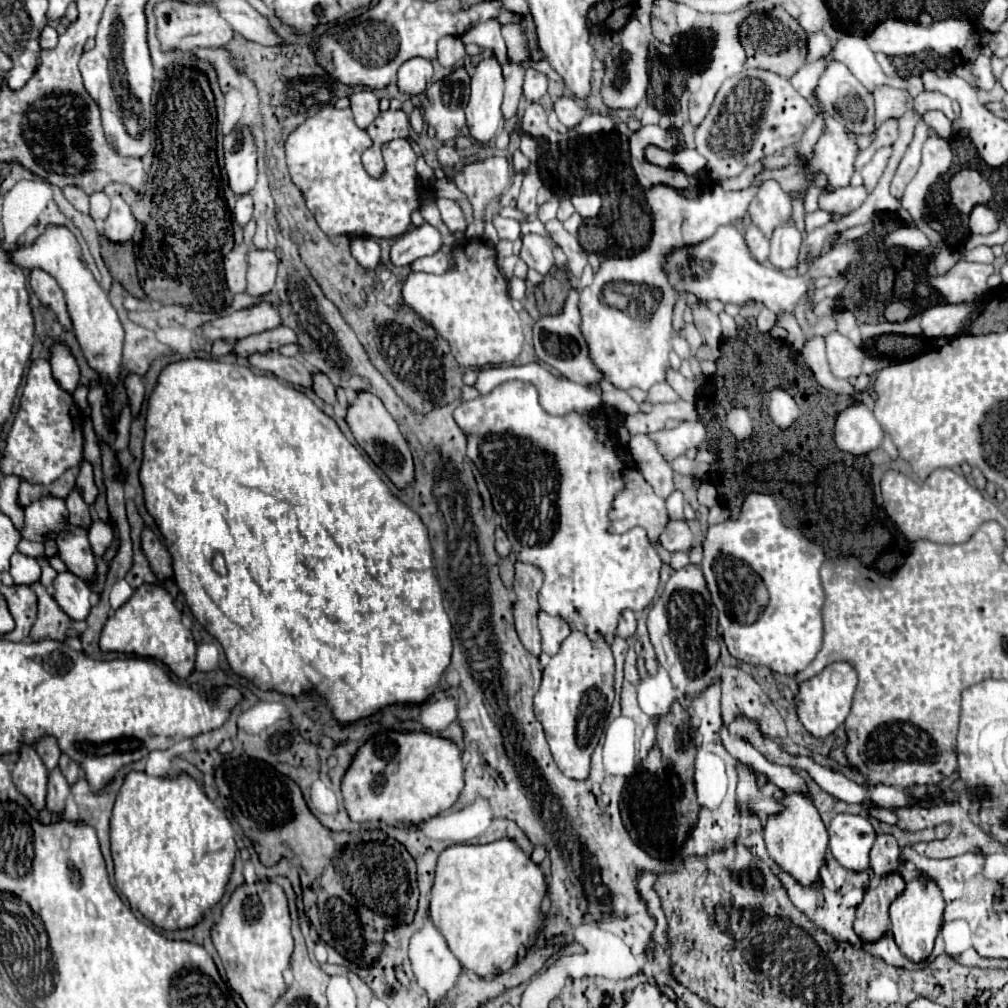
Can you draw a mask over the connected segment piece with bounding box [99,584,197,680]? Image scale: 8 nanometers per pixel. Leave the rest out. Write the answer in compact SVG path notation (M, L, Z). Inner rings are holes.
M143 584L135 590L131 600L107 620L101 632L101 652L123 652L143 658L161 660L169 670L185 680L195 666L195 638L181 622L181 612L175 608L173 596L159 584Z

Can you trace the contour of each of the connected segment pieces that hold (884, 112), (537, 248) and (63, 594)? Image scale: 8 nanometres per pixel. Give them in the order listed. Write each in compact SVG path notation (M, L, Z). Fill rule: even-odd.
M875 88L875 122L881 126L889 118L897 118L913 108L913 98L907 90Z
M527 234L523 236L523 250L519 254L529 268L537 270L541 276L547 276L553 266L555 266L555 258L553 258L553 250L549 248L549 244L537 236L537 234Z
M61 572L55 576L53 580L53 588L55 588L55 602L59 604L59 608L71 618L71 620L85 620L89 610L91 610L91 590L87 586L87 582L75 574Z

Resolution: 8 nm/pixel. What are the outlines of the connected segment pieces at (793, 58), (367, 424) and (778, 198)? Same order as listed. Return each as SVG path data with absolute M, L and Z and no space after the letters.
M775 8L773 12L755 12L749 16L743 24L741 40L747 48L747 68L763 68L791 78L797 70L803 68L807 58L807 32L783 8Z
M359 392L355 402L347 410L347 424L357 440L357 444L367 452L367 456L383 470L383 474L397 486L407 488L415 482L415 468L413 468L413 456L407 446L407 440L399 432L397 422L391 418L391 414L383 408L381 400L377 396L371 396L369 392Z
M769 180L767 184L763 184L757 198L751 202L749 218L767 238L771 238L777 226L793 218L791 200L783 196L783 190L779 188L779 184Z

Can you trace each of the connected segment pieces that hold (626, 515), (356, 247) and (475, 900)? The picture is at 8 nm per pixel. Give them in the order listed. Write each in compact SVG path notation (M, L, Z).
M627 468L625 472L629 482L627 488L623 488L623 492L619 492L619 496L615 498L611 510L611 532L623 534L635 526L641 526L647 530L649 542L653 544L659 540L669 522L665 500L661 500L653 492L653 488L643 480L637 470Z
M355 238L351 242L351 254L363 268L375 268L379 264L381 248L373 238Z
M511 838L491 844L453 844L437 858L429 918L467 972L495 976L543 932L547 884L541 868Z

